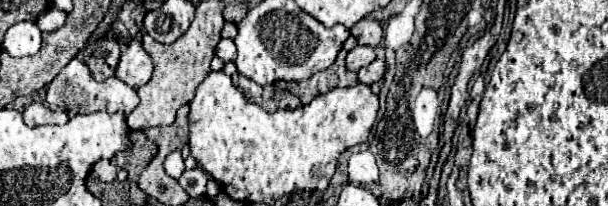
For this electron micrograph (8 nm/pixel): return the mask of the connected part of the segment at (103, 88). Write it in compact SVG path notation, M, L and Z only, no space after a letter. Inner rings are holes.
M78 58L70 60L70 64L48 84L46 100L50 106L62 108L70 114L92 114L92 112L114 114L114 112L122 112L128 116L138 106L138 96L136 96L134 88L130 88L128 84L118 80L116 76L110 76L104 82L96 82L90 76L90 68L84 62L80 62Z

